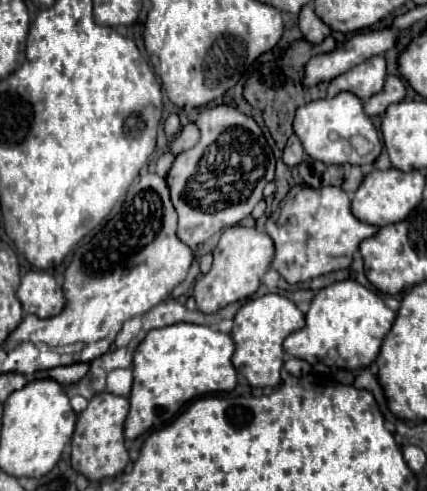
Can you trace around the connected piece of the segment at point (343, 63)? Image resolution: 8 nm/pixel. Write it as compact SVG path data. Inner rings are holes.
M392 28L372 30L364 34L354 34L348 42L338 46L334 52L318 54L308 60L302 84L306 88L318 86L320 82L330 82L338 74L362 64L364 60L384 54L396 44L396 32Z

